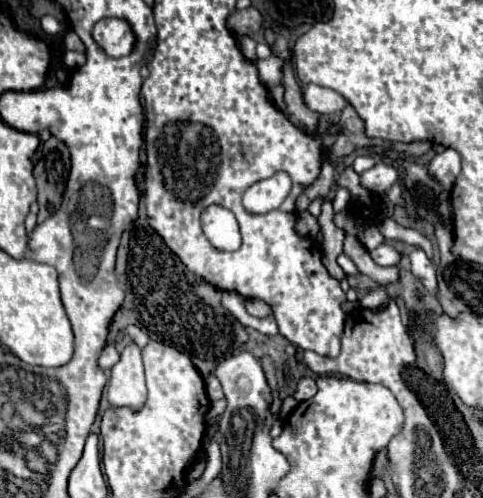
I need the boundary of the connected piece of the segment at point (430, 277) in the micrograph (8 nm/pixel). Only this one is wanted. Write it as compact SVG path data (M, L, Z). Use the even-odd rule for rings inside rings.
M421 248L413 250L409 254L409 260L411 260L411 266L413 266L413 270L411 270L413 276L419 278L423 288L437 298L439 288L437 288L437 278L435 278L435 266L431 264L431 260L425 256L425 252Z

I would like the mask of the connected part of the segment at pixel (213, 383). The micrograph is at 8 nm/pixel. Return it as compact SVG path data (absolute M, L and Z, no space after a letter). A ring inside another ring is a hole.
M209 376L209 378L205 380L205 384L207 384L207 394L209 394L211 400L219 400L219 398L223 396L221 384L219 384L219 380L217 380L215 376Z

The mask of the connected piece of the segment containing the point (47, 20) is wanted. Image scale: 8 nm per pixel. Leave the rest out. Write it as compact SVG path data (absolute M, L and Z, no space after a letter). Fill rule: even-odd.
M43 16L43 18L41 18L41 28L43 28L49 36L57 36L59 32L63 32L63 24L61 24L57 18L53 18L53 16Z

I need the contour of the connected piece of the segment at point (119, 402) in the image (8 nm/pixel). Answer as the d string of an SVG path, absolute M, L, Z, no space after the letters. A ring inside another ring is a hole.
M135 342L123 348L121 360L113 366L107 396L111 406L129 406L133 410L143 406L147 388L141 364L141 348Z

